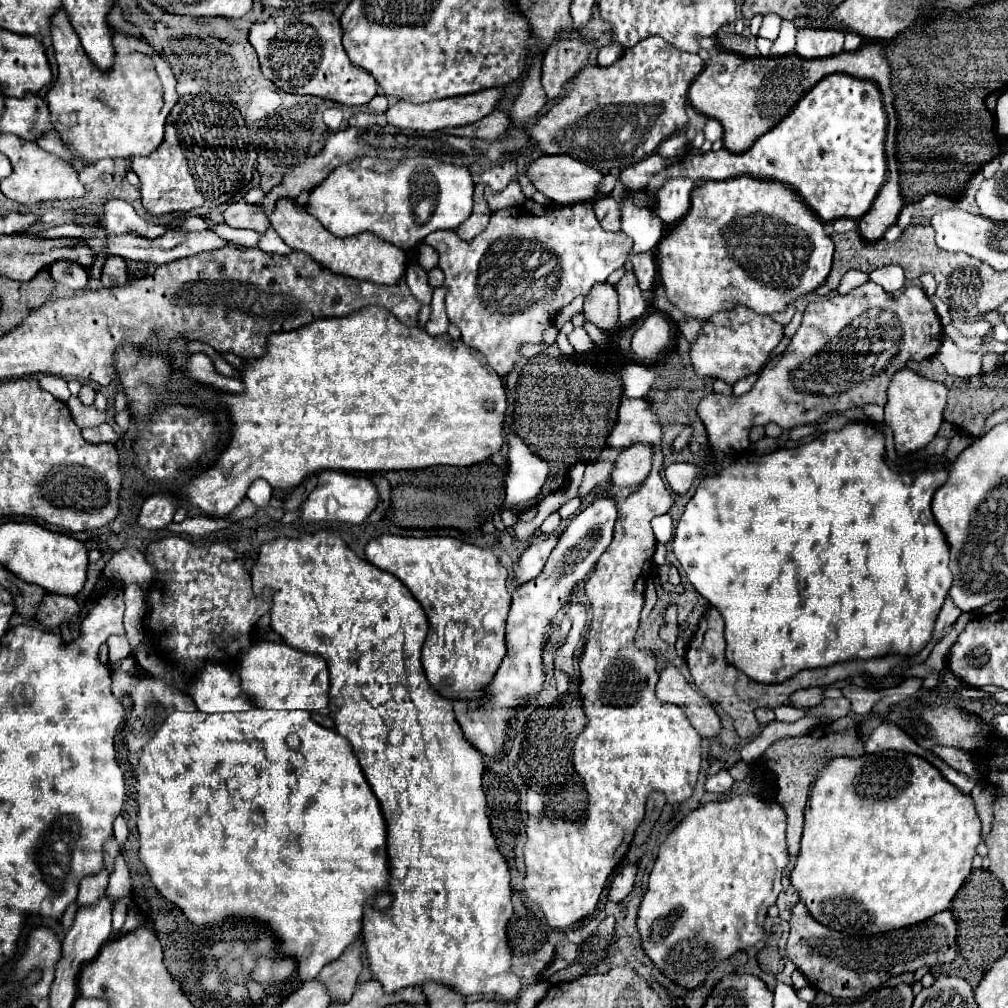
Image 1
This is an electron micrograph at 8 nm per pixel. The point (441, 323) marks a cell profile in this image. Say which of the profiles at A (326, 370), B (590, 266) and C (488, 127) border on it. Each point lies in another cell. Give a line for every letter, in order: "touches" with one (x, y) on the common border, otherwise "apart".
A: touches (433, 335)
B: touches (444, 303)
C: apart

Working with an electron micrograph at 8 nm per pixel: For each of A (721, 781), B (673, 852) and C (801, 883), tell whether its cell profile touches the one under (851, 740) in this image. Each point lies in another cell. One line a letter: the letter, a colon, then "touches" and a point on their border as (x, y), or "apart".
A: apart
B: touches (787, 847)
C: touches (803, 818)

